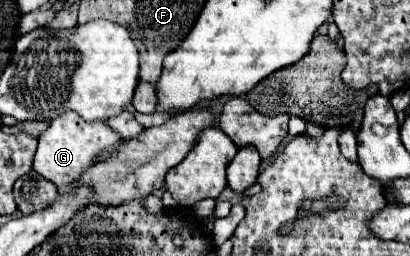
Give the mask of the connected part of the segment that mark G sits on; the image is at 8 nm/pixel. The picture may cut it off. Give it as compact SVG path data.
M63 112L61 116L57 116L55 120L49 122L49 128L39 136L39 146L37 146L37 152L35 152L35 158L33 158L33 170L37 174L41 174L45 180L53 182L61 192L73 182L79 178L79 174L91 166L95 162L95 158L107 150L107 148L113 148L121 138L105 124L105 122L85 122L77 112Z

